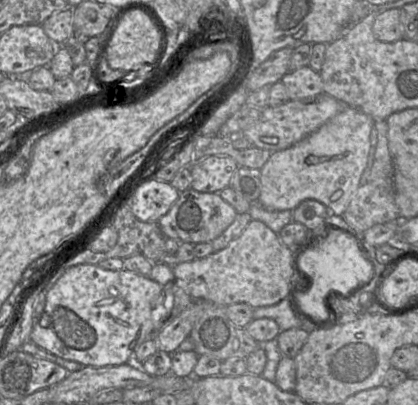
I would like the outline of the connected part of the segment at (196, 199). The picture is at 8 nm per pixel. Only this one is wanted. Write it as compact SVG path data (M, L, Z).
M192 188L180 192L179 198L158 224L166 238L193 244L210 242L220 236L234 221L237 211L219 193L198 192Z

